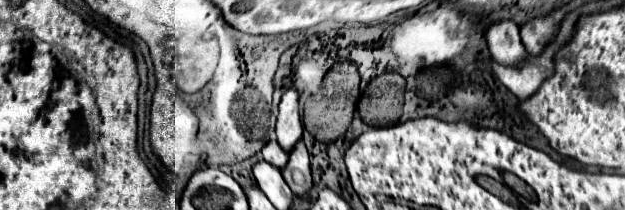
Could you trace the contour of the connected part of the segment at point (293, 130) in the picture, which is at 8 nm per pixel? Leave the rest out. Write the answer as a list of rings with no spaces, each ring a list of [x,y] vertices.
[[[289,87],[279,103],[277,141],[285,151],[291,151],[291,147],[301,139],[301,133],[303,133],[303,125],[299,113],[299,91],[295,87]]]

